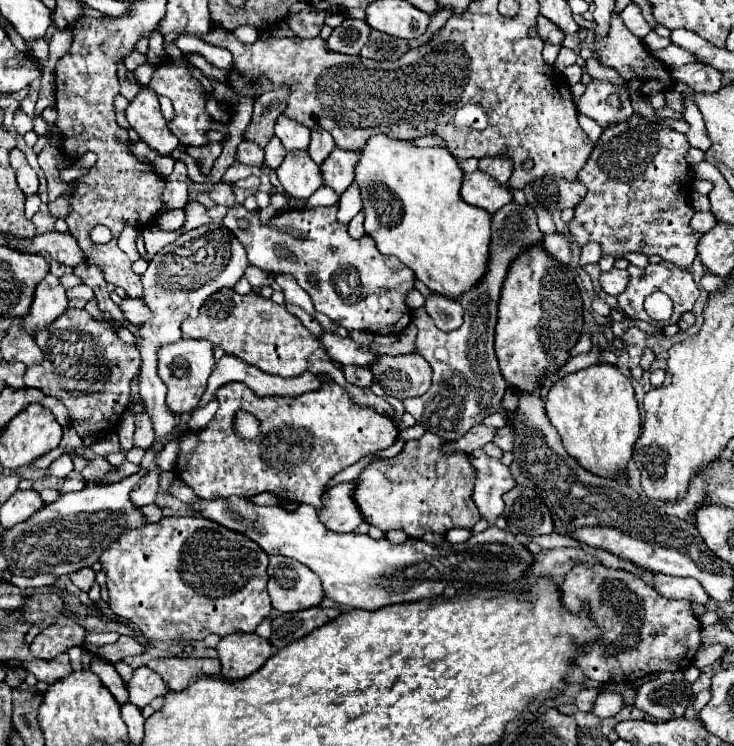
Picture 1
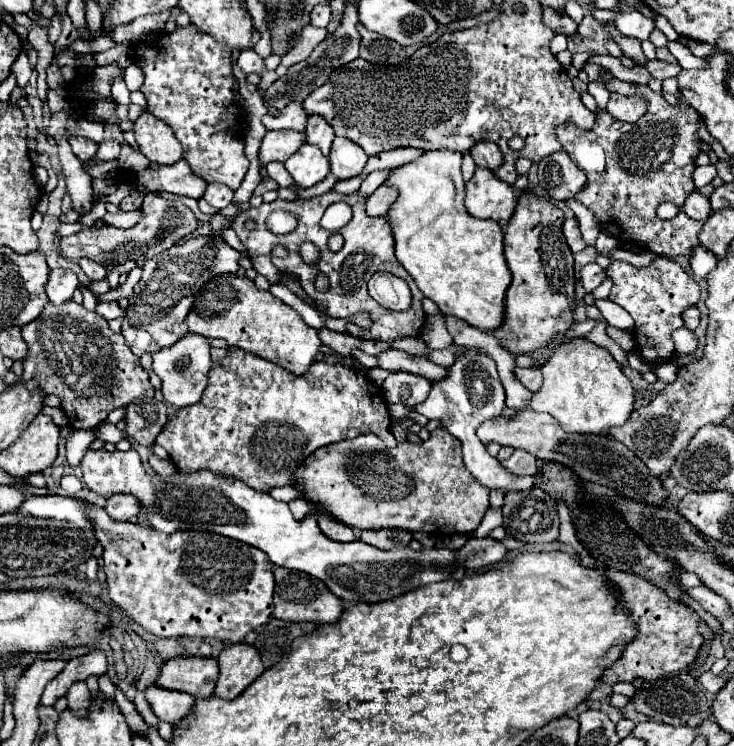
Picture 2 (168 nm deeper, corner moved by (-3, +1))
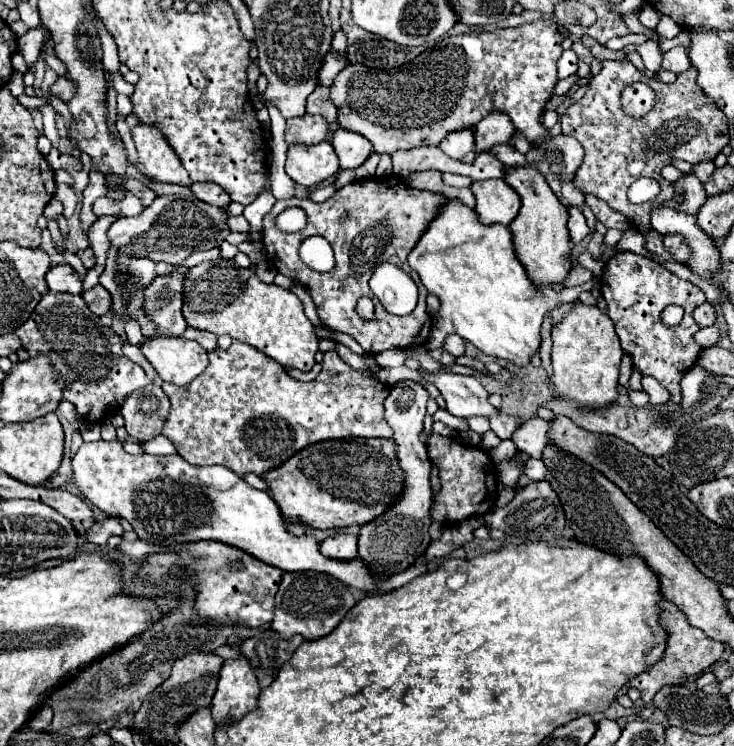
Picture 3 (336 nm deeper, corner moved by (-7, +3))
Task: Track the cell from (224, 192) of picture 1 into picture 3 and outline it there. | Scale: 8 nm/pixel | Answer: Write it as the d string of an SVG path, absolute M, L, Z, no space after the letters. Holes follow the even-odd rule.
M194 182L192 186L192 192L198 200L206 202L206 204L212 204L212 206L218 206L218 208L226 208L230 204L230 198L228 194L216 186L216 184L210 184L210 182Z

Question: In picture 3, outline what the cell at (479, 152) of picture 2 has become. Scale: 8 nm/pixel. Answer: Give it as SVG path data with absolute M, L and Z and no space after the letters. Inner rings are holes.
M490 114L476 124L474 144L476 152L490 152L498 144L508 144L512 140L514 126L504 114Z

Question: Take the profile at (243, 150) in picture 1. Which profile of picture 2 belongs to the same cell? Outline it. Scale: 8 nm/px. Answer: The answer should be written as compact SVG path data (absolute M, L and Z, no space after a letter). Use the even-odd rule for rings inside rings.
M272 130L272 132L266 132L266 136L262 138L260 162L262 164L268 164L272 160L284 162L294 152L298 152L298 148L304 142L306 142L304 132L296 132L296 130Z

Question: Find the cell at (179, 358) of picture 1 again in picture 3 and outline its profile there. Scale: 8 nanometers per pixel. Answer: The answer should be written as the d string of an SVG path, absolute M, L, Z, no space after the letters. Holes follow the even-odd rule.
M154 338L140 350L158 376L176 386L188 386L208 366L208 352L186 338Z

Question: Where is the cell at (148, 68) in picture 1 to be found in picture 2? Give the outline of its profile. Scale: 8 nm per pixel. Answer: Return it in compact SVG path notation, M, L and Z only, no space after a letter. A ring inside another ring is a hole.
M134 62L124 70L124 80L126 80L126 86L128 86L130 92L132 92L132 90L140 90L140 86L142 86L142 82L144 82L142 76L144 76L144 74L140 72L140 68L138 68Z

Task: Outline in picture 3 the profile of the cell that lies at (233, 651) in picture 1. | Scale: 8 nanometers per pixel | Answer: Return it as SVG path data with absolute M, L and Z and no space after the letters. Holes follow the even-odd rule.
M248 658L226 660L220 670L218 690L212 698L212 716L214 720L240 720L244 714L256 708L256 698L260 694L258 678L248 664Z

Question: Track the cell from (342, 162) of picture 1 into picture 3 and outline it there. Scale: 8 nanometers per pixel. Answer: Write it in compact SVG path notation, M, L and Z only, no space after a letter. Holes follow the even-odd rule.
M338 128L332 136L332 146L340 158L340 168L358 168L366 162L366 158L372 152L372 144L366 138L360 138L358 134L352 134L350 130Z

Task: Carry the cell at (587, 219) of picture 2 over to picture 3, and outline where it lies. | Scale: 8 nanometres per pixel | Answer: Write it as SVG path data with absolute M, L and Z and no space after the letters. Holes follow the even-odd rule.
M564 184L564 186L562 186L562 196L568 200L570 206L578 206L578 208L586 206L586 200L584 200L582 192L576 190L574 184ZM570 188L572 188L572 190L570 190Z

